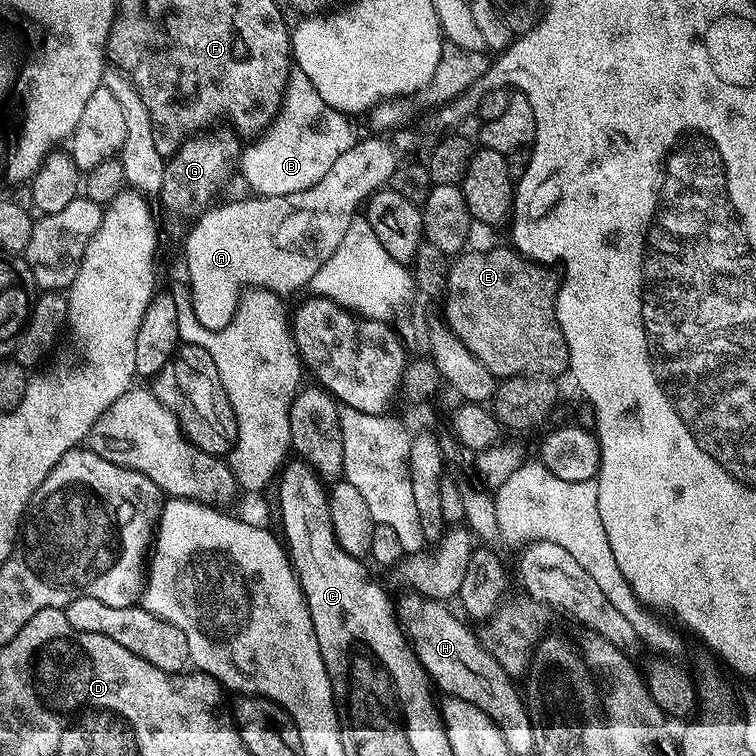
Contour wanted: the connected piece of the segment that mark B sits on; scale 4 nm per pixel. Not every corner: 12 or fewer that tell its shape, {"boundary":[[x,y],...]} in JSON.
{"boundary":[[299,70],[238,168],[257,197],[314,186],[354,143]]}

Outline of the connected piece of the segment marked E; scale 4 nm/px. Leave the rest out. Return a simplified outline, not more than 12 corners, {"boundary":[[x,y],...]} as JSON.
{"boundary":[[511,246],[448,265],[446,324],[497,378],[560,378],[561,277]]}

